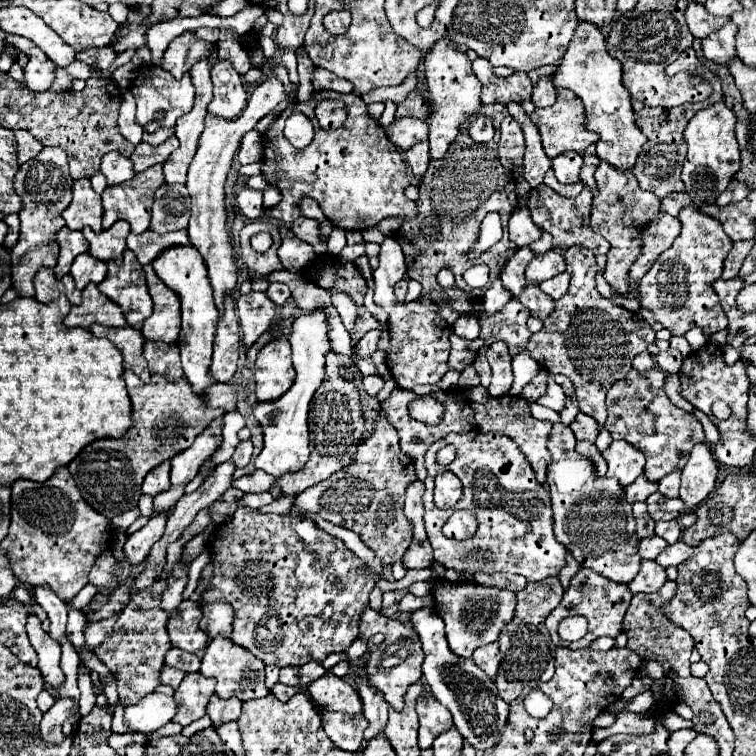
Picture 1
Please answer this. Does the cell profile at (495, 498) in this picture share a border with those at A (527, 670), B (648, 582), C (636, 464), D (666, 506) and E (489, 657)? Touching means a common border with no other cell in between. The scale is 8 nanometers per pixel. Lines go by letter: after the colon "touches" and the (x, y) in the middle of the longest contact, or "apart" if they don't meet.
A: touches (543, 578)
B: apart
C: apart
D: apart
E: apart

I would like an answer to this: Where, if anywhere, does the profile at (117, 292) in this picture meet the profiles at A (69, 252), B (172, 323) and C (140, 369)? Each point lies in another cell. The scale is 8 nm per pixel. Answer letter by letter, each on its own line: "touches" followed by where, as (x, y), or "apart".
A: apart
B: touches (150, 296)
C: touches (133, 327)

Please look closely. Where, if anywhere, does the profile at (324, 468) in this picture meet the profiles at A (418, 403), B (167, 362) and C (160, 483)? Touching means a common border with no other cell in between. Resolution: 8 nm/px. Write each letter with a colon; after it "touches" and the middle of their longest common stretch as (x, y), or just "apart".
A: apart
B: apart
C: apart

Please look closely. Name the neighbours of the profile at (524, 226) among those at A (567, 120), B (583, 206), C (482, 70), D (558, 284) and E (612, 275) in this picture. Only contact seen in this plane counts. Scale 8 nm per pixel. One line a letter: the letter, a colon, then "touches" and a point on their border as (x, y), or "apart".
A: apart
B: touches (532, 218)
C: apart
D: apart
E: apart

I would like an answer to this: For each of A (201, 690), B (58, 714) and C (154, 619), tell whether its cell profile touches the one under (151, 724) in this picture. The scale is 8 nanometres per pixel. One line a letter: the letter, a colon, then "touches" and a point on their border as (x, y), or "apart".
A: touches (177, 707)
B: apart
C: touches (140, 699)

